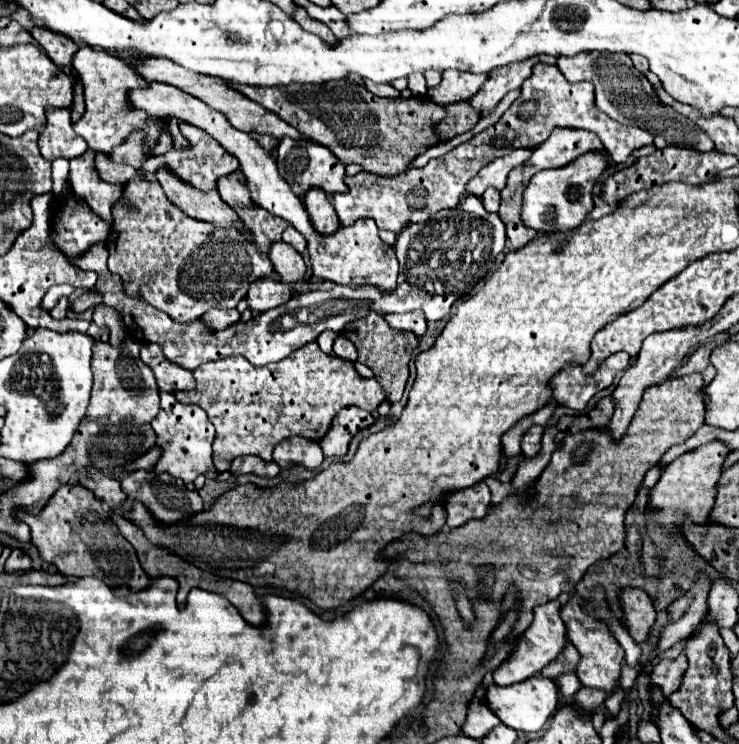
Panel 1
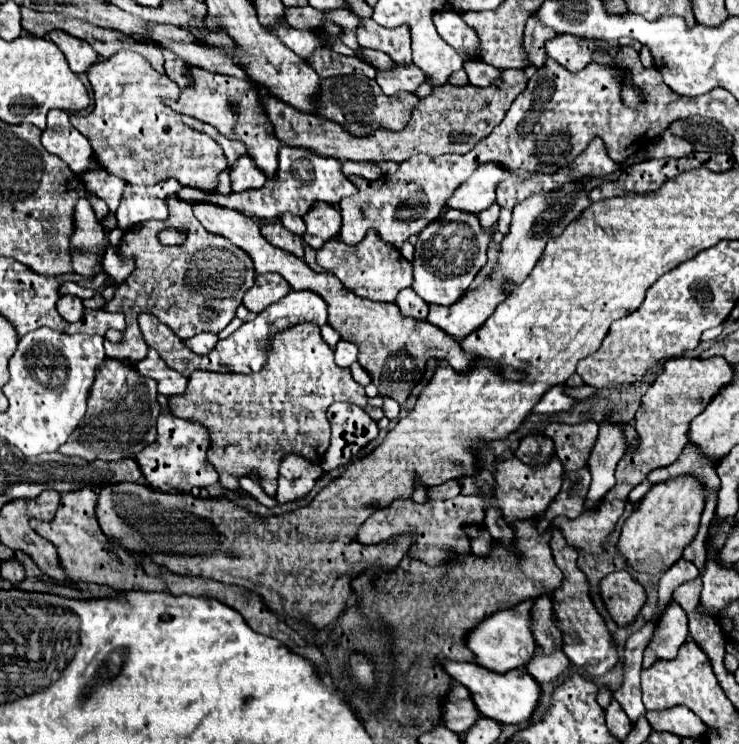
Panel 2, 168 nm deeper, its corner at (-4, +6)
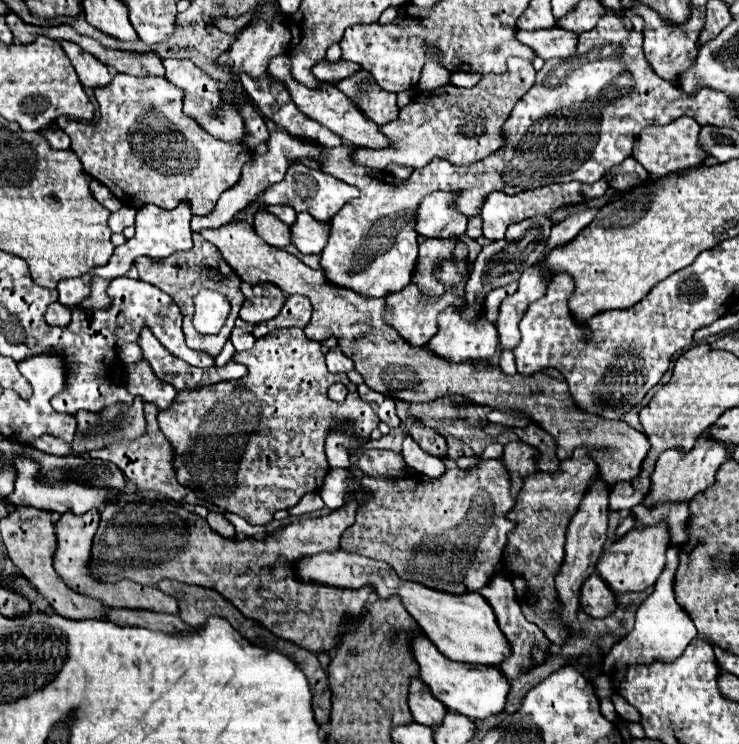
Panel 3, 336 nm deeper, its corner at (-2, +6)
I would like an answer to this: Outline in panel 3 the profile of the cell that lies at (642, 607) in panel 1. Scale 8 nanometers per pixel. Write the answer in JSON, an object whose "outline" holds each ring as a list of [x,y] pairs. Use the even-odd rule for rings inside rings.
{"outline":[[[591,574],[581,586],[581,610],[591,618],[605,618],[615,608],[615,594],[605,586],[605,582],[597,574]]]}

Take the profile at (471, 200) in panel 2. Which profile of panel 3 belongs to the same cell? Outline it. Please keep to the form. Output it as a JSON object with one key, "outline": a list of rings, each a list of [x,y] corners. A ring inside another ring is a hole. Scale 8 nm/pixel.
{"outline":[[[433,192],[423,198],[415,214],[415,232],[425,238],[461,238],[465,234],[467,218],[451,208],[455,196]]]}

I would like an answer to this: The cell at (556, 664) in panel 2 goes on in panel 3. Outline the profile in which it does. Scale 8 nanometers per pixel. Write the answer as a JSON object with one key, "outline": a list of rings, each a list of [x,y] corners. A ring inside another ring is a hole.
{"outline":[[[497,572],[497,574],[495,574],[495,580],[491,580],[491,584],[489,584],[487,588],[483,588],[483,592],[479,592],[479,594],[481,594],[481,596],[489,602],[489,606],[493,608],[495,620],[497,620],[497,624],[499,624],[499,630],[507,636],[507,642],[509,642],[509,646],[511,646],[511,656],[509,656],[507,660],[503,660],[501,664],[497,664],[497,666],[499,666],[501,672],[505,672],[503,676],[507,676],[509,682],[513,682],[513,680],[517,680],[519,676],[523,676],[523,674],[527,674],[527,672],[531,670],[531,660],[527,660],[527,656],[531,656],[533,644],[543,644],[543,648],[549,648],[551,644],[549,644],[549,640],[543,636],[543,632],[541,632],[535,624],[531,624],[531,622],[527,622],[527,620],[523,618],[521,606],[519,606],[519,602],[517,602],[515,590],[513,590],[513,584],[511,584],[507,578],[503,578],[501,572]]]}

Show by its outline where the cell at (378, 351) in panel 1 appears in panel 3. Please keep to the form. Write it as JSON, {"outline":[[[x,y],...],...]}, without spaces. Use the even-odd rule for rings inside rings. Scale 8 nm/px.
{"outline":[[[231,222],[217,230],[201,230],[201,236],[211,242],[227,264],[239,274],[239,278],[251,286],[271,282],[281,292],[303,294],[311,300],[313,314],[305,328],[309,340],[323,342],[329,336],[339,340],[339,348],[355,362],[355,370],[365,378],[365,384],[389,398],[403,402],[431,402],[441,396],[463,396],[477,406],[493,406],[501,412],[515,412],[531,422],[539,424],[545,432],[555,436],[557,456],[565,460],[579,444],[599,444],[609,448],[607,452],[593,452],[601,468],[601,480],[613,486],[623,480],[633,480],[641,472],[641,464],[649,452],[649,440],[639,430],[627,426],[623,420],[601,420],[599,416],[587,416],[575,408],[567,384],[551,378],[543,372],[535,376],[505,376],[501,368],[487,366],[479,372],[471,362],[447,362],[437,358],[427,348],[411,348],[391,326],[383,324],[383,300],[363,298],[347,288],[335,288],[327,284],[323,270],[305,266],[295,256],[281,248],[269,246],[255,236],[253,228],[245,222]]]}

